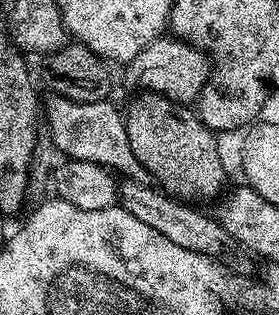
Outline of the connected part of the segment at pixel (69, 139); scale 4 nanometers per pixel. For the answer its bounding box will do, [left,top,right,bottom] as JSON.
[42,93,150,183]

